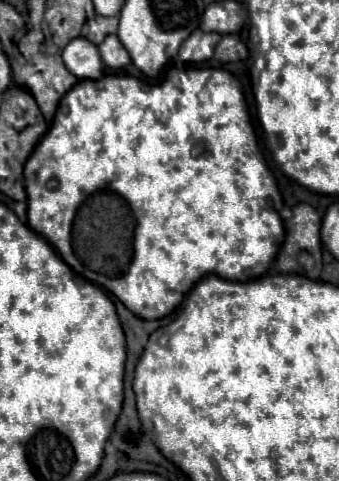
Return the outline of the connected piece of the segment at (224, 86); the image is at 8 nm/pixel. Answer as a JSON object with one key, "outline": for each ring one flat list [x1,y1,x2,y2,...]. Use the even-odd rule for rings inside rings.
{"outline":[[173,68,161,82,141,80,127,74,109,74,99,80,79,80,61,98,53,124,47,130,47,136,39,140,29,160,25,162,25,190,27,190,27,204,29,204,27,220,31,228,39,232,39,236,43,234,43,238,61,254,61,258,73,270,77,270,77,274,81,274,93,284,107,288,135,316,143,320,157,320,167,316,183,300,177,296,189,292,189,288,205,274,215,274,227,280,241,280,241,282,263,276,267,268,270,268,269,264,275,252,283,244,285,228,279,216,283,200,275,184,275,178,271,176,259,152,257,138,247,114,247,104,241,94,241,86,239,88,237,86,239,86,237,78,221,68,187,68,187,70],[53,178,57,180,59,188,49,190,47,182]]}

